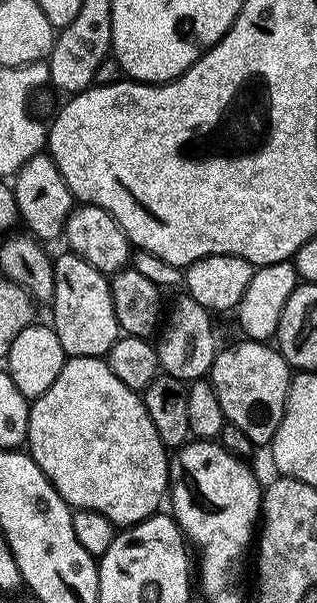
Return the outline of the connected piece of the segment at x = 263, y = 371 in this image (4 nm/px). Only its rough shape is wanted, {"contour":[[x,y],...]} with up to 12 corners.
{"contour":[[278,348],[216,354],[209,381],[226,420],[270,446],[293,371]]}

